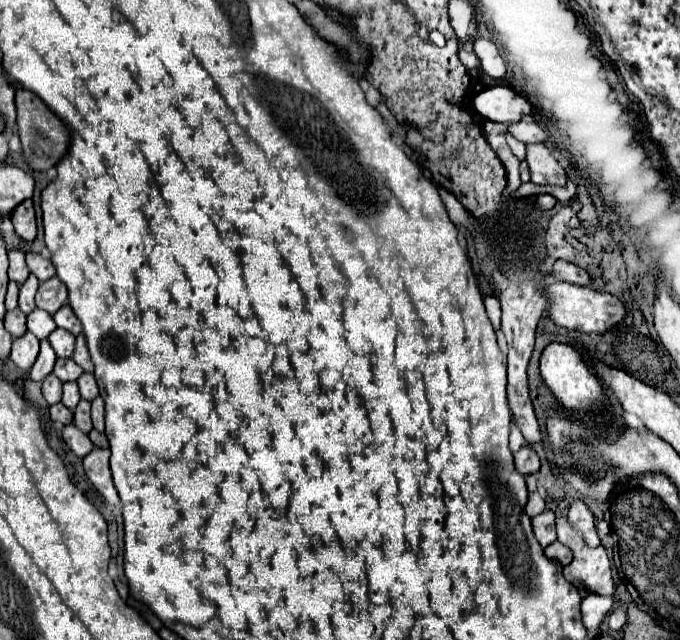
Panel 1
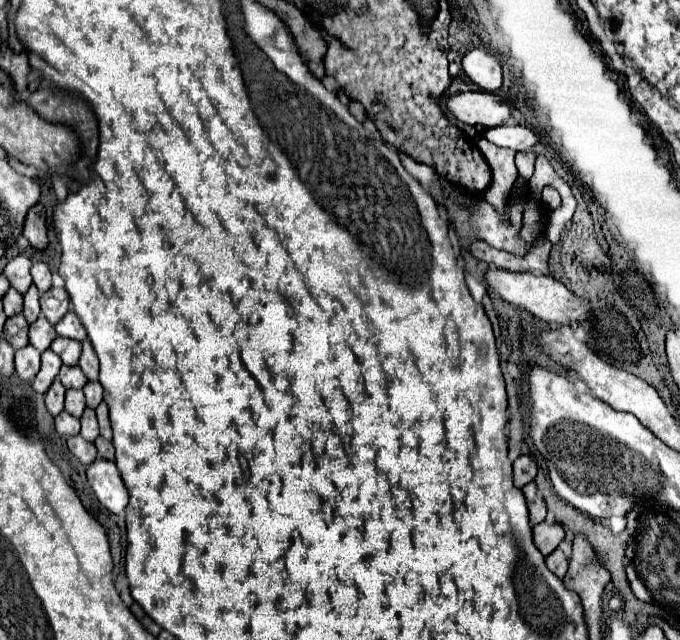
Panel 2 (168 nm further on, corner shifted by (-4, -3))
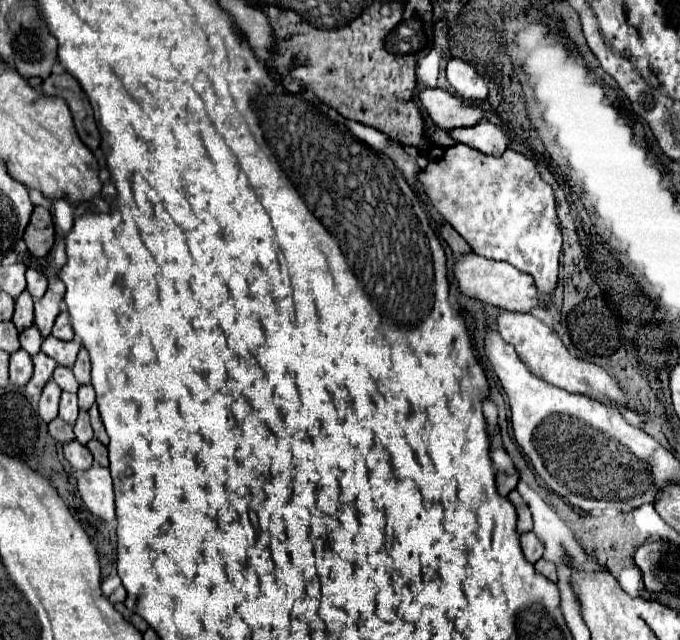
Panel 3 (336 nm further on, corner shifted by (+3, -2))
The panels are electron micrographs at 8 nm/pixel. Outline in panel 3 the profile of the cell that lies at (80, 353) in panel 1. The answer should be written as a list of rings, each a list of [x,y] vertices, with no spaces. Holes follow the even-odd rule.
[[[80,348],[78,360],[76,360],[72,370],[74,370],[74,376],[80,384],[90,384],[90,358],[88,358],[88,352],[84,348]]]

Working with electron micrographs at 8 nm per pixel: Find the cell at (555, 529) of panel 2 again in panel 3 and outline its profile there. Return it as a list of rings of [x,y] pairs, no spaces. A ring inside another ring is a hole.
[[[526,532],[520,536],[520,546],[522,546],[522,552],[524,552],[524,558],[528,562],[538,562],[538,558],[542,558],[542,552],[544,552],[544,546],[542,542],[536,538],[534,532]]]

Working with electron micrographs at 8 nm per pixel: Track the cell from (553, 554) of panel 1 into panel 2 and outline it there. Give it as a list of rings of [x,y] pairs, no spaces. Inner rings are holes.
[[[555,549],[555,551],[547,557],[547,567],[549,567],[559,579],[563,579],[565,573],[567,573],[567,569],[569,569],[569,559],[565,557],[565,553],[563,553],[561,549]]]

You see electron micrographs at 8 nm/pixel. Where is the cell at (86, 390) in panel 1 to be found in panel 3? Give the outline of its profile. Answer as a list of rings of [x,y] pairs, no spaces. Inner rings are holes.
[[[90,384],[88,386],[80,386],[80,390],[78,390],[78,404],[80,404],[80,408],[82,410],[90,410],[94,400],[96,400],[94,388]]]

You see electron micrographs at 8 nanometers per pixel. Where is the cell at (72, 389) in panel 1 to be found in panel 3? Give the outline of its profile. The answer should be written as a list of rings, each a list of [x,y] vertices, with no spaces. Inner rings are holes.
[[[62,392],[60,398],[60,414],[58,414],[64,422],[74,424],[78,418],[78,404],[76,404],[76,394],[70,392]]]

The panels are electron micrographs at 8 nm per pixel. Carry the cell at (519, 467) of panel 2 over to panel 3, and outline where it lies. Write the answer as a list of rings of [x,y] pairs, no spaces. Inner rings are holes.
[[[518,472],[514,474],[496,474],[496,488],[500,496],[506,496],[508,492],[512,492],[518,484]]]

